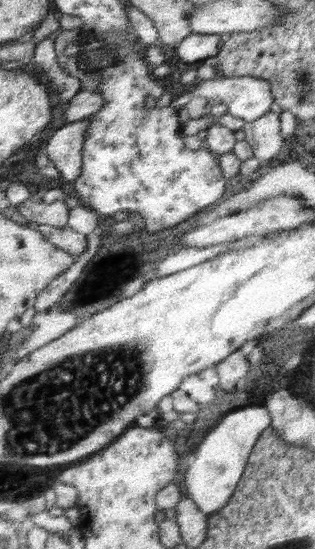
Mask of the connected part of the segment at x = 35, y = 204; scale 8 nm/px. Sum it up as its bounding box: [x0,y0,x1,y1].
[18,197,72,229]

